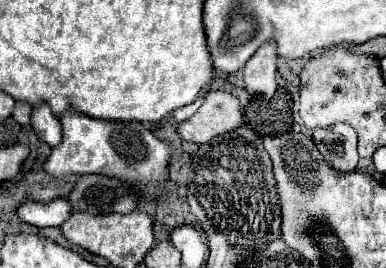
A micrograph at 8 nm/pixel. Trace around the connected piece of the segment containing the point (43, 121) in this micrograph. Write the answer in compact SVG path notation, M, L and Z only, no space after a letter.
M48 103L34 105L34 109L32 109L32 129L50 147L58 145L58 141L62 139L60 121L58 121L58 117L54 117L54 113L52 113Z

